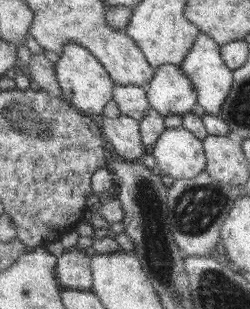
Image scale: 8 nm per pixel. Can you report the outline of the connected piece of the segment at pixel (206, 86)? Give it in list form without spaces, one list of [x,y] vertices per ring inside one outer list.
[[[200,31],[180,67],[192,81],[198,104],[207,114],[219,117],[233,83],[233,70],[224,64],[220,45]]]

